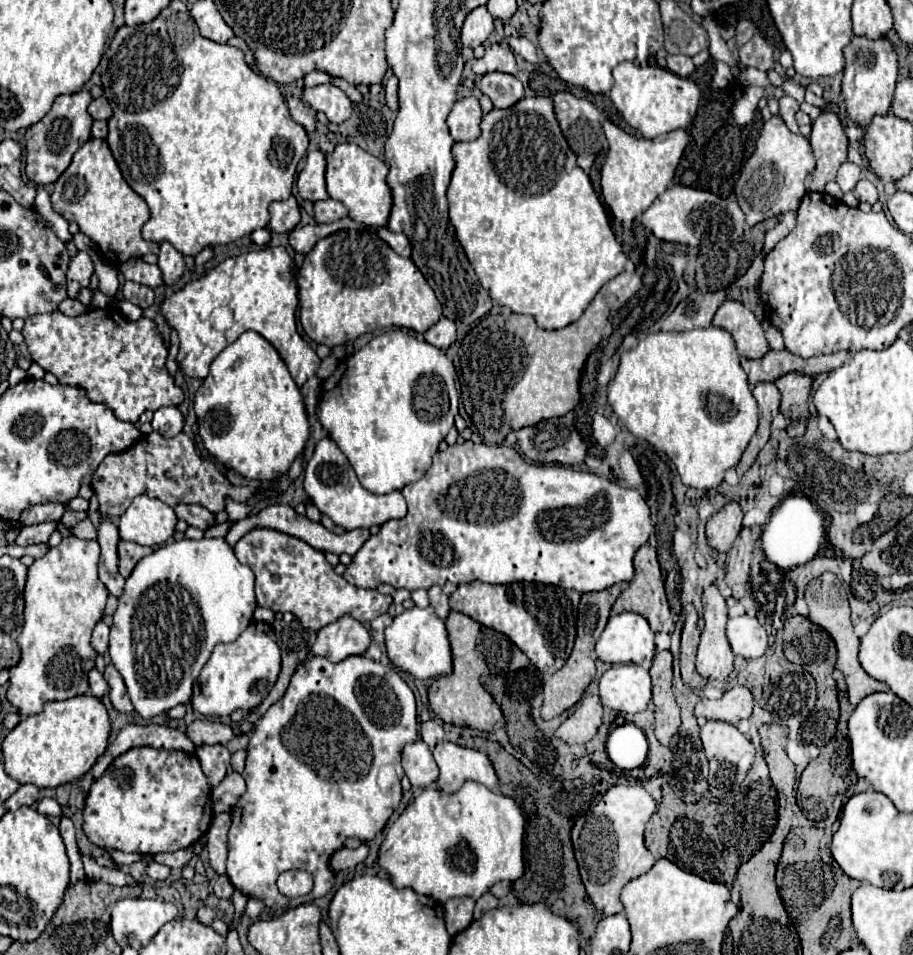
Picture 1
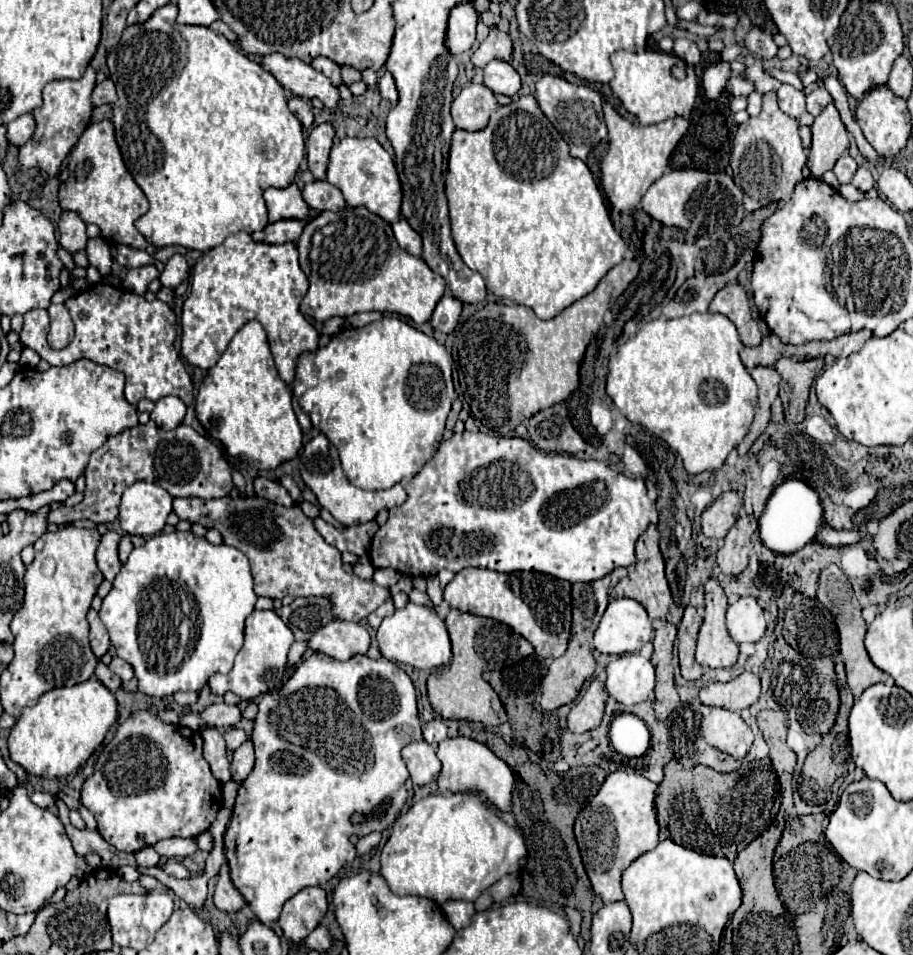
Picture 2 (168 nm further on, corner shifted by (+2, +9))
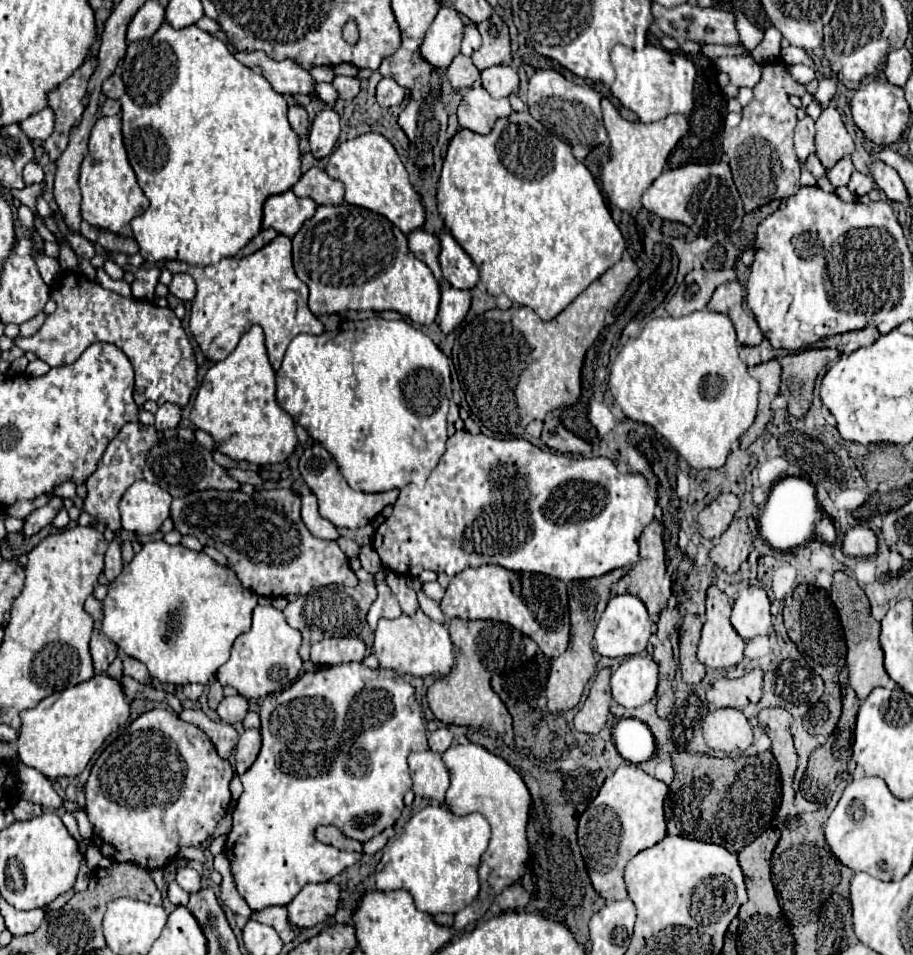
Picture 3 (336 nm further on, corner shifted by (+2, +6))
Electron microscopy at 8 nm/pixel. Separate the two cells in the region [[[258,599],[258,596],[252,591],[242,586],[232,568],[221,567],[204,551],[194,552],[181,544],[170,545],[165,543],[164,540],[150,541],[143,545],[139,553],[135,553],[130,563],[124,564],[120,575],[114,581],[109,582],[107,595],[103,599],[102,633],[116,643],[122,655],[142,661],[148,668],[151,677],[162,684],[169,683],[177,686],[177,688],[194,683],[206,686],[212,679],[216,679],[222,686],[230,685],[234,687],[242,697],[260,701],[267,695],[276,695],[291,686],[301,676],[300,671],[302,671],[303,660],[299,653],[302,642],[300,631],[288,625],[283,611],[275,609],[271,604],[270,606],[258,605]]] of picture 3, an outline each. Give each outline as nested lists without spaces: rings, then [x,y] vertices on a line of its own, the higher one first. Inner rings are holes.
[[[164,540],[150,541],[143,545],[139,553],[135,553],[130,563],[124,564],[123,571],[120,572],[120,575],[114,581],[109,582],[107,595],[103,599],[102,633],[116,643],[122,655],[134,657],[134,659],[142,661],[148,668],[151,677],[162,684],[169,683],[177,686],[177,688],[194,683],[200,683],[206,686],[215,678],[220,666],[228,661],[234,641],[236,641],[239,635],[250,629],[252,611],[258,605],[258,599],[258,596],[252,593],[252,591],[242,586],[242,583],[240,583],[232,568],[221,567],[219,563],[216,563],[204,551],[194,552],[181,544],[170,545],[165,543]]]
[[[256,605],[252,611],[250,629],[238,636],[230,650],[230,657],[216,672],[214,679],[222,686],[234,687],[246,699],[261,700],[276,695],[291,686],[301,676],[300,657],[302,635],[288,625],[284,612],[270,606]]]

